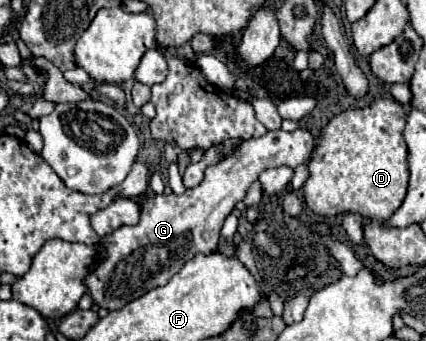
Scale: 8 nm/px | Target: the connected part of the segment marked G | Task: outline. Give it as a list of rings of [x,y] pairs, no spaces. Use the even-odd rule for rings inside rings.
[[[309,129],[295,131],[267,131],[261,137],[251,137],[241,143],[239,151],[221,163],[205,169],[201,185],[187,189],[183,195],[153,195],[139,199],[141,219],[133,227],[119,227],[117,231],[101,237],[101,261],[93,265],[85,285],[103,309],[121,309],[143,293],[165,285],[191,257],[197,253],[213,253],[219,243],[219,231],[225,217],[235,209],[239,199],[245,199],[249,187],[267,167],[287,165],[291,169],[305,165],[315,149],[315,137]],[[147,269],[153,275],[147,277]]]

